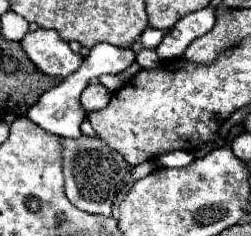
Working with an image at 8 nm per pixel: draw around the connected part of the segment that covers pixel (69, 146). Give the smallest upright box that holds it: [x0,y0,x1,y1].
[63,135,131,217]

